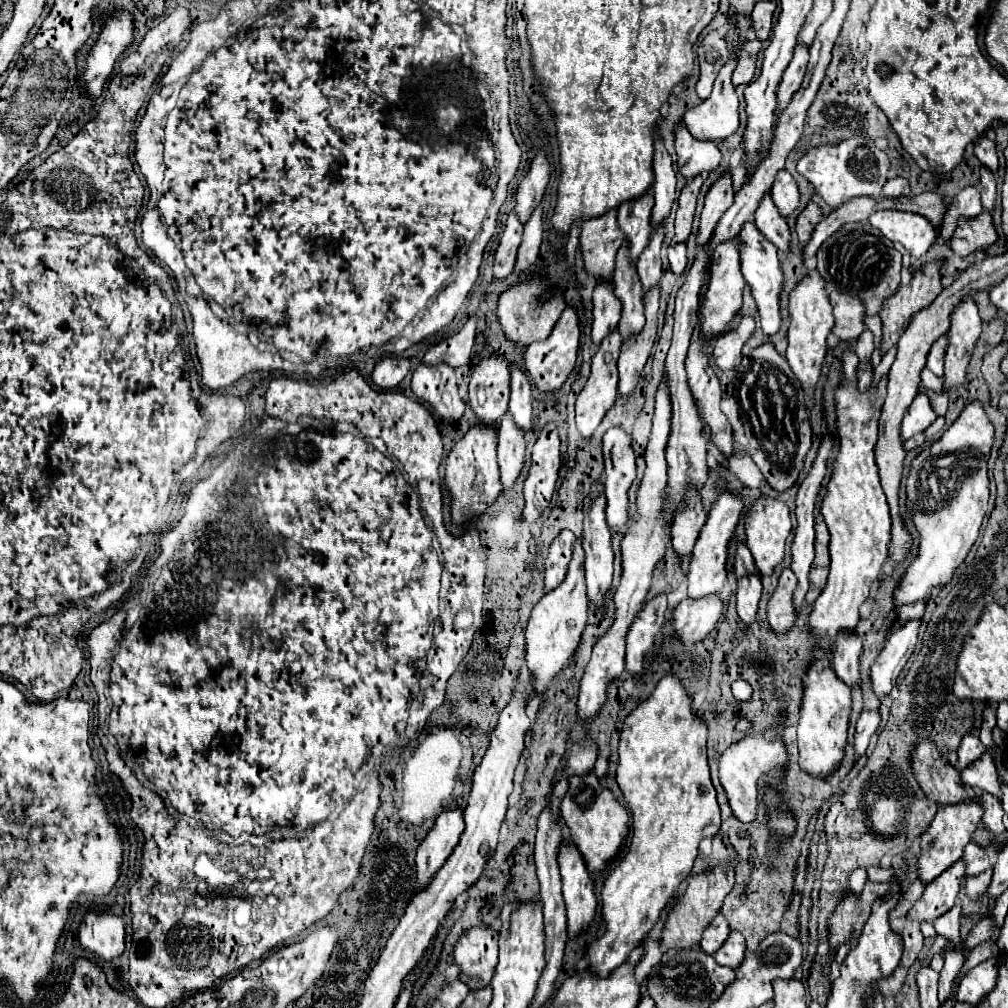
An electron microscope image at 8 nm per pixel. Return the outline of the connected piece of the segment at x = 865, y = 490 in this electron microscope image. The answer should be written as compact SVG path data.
M854 350L842 354L844 380L834 388L836 402L836 436L840 442L838 456L832 464L832 476L826 484L826 496L822 500L820 512L830 530L830 576L814 602L810 614L812 636L816 638L836 638L836 634L846 628L854 630L860 616L858 608L868 598L872 582L878 580L884 560L888 558L890 542L890 510L884 490L878 482L878 466L874 462L874 442L878 438L878 416L886 396L886 376L882 376L876 390L872 386L864 392L858 390L858 366L860 360Z

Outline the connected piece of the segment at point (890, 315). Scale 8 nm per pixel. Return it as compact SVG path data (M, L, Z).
M928 262L920 266L914 270L908 284L900 284L900 288L884 300L880 310L884 324L882 354L886 354L886 350L896 344L896 340L902 336L902 330L906 330L910 324L912 314L930 306L930 302L934 302L934 298L942 292L940 266L940 262Z

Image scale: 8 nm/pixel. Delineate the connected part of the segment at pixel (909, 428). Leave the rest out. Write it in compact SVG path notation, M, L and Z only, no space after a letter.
M918 394L914 398L914 402L910 404L910 408L906 410L904 418L902 418L902 426L900 426L900 434L904 440L912 438L918 432L924 432L932 422L936 420L936 414L930 406L928 396Z

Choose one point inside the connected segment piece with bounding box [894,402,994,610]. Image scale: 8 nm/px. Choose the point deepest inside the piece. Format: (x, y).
(947, 489)

